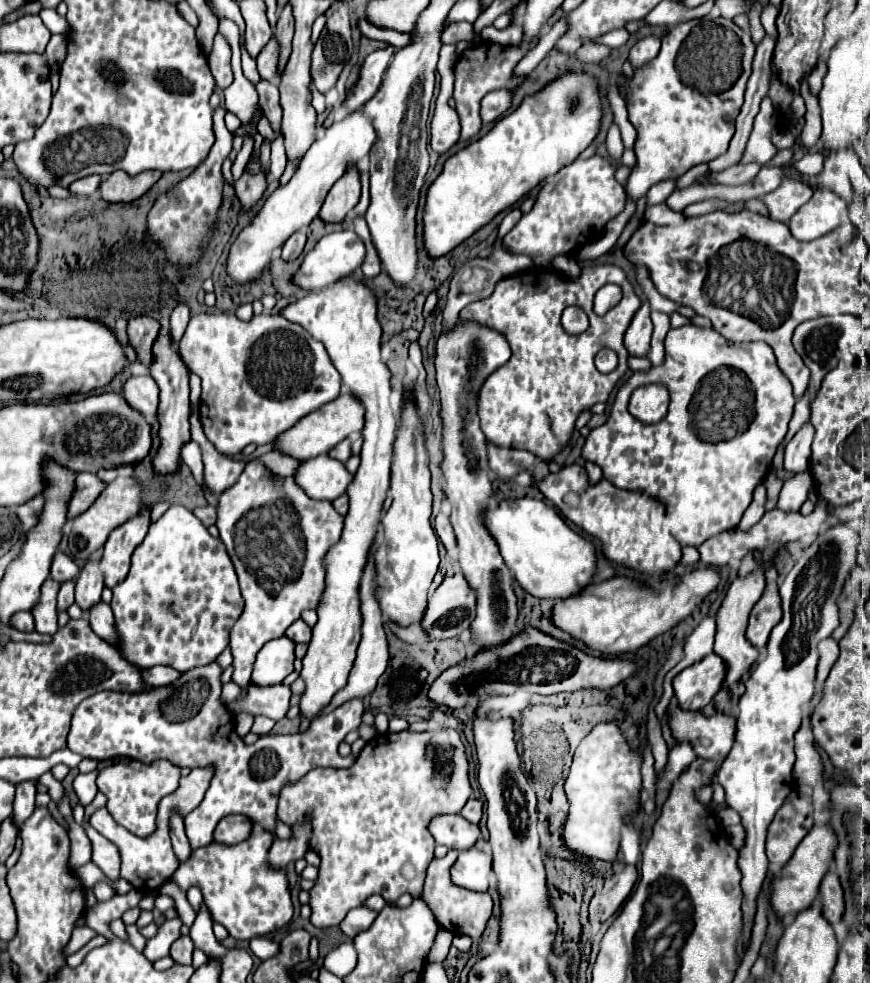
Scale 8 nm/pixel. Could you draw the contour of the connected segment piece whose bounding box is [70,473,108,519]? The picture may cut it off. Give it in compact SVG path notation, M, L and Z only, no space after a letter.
M80 473L78 475L78 489L74 491L74 501L70 501L70 519L74 519L76 513L82 513L94 503L94 499L108 487L102 479L98 479L94 473Z

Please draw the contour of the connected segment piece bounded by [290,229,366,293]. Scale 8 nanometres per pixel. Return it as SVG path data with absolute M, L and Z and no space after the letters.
M338 231L338 233L330 233L330 235L324 235L316 247L312 251L308 251L298 267L298 271L292 275L292 283L298 285L300 289L304 289L306 293L310 291L318 291L318 289L324 289L328 285L332 285L334 281L338 281L340 277L344 275L350 275L352 271L356 271L362 261L364 261L364 255L366 255L366 249L364 249L364 243L362 239L354 233L354 231Z

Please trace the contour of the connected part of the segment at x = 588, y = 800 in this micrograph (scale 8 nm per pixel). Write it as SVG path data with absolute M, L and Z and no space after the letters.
M614 723L596 725L578 745L570 775L566 779L570 809L564 825L564 841L570 851L600 861L612 861L616 857L620 847L620 825L638 809L642 789L640 765L642 757L628 745Z

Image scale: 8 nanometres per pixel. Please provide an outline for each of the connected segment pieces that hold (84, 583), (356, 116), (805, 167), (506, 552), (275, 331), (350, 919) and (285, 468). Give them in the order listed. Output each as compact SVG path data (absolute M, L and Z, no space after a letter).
M90 559L78 579L76 579L76 603L82 607L84 615L86 611L100 601L100 593L104 589L104 577L102 577L102 565L98 559Z
M354 111L344 121L332 123L326 129L326 133L310 145L292 179L286 185L280 185L272 195L268 195L268 199L264 201L256 217L250 221L250 225L246 225L238 233L226 261L228 275L236 283L256 281L268 267L272 251L282 247L284 241L294 231L308 227L312 223L312 219L320 213L324 197L328 189L334 185L334 181L342 177L348 165L360 165L360 161L372 149L374 141L376 141L374 127L370 125L370 117L366 117L362 111Z
M821 153L805 155L794 167L804 175L817 175L822 171L824 157Z
M504 499L496 507L488 507L482 517L490 537L494 537L504 563L514 571L516 581L534 597L562 599L578 593L582 585L594 579L596 549L574 533L564 519L540 499Z
M228 313L194 315L180 339L178 349L182 361L192 373L202 379L200 421L208 441L228 455L240 453L246 445L266 445L278 433L290 429L304 415L320 409L340 395L342 377L332 365L326 347L316 341L302 325L296 325L276 315L256 315L250 321L240 321Z
M358 907L358 909L352 909L352 911L344 917L344 921L340 923L340 929L342 929L348 937L356 937L360 931L368 929L368 927L374 923L376 917L378 917L376 911L372 911L372 909L368 909L368 907Z
M278 451L264 453L264 455L256 457L256 459L258 459L274 477L280 477L280 479L292 475L294 469L300 465L300 463L296 463L292 457L286 457L286 455L282 455L282 453L278 453Z

